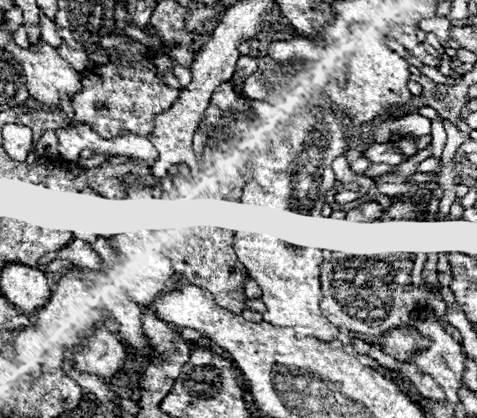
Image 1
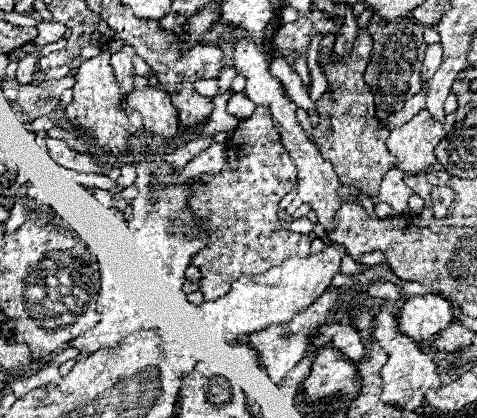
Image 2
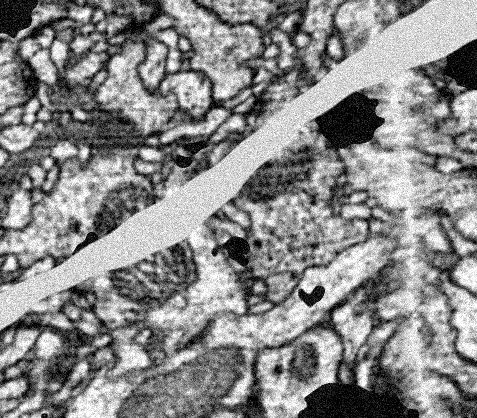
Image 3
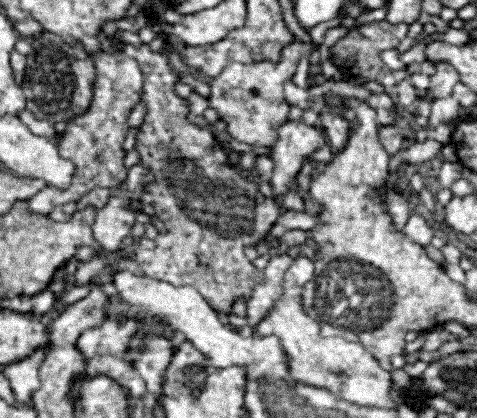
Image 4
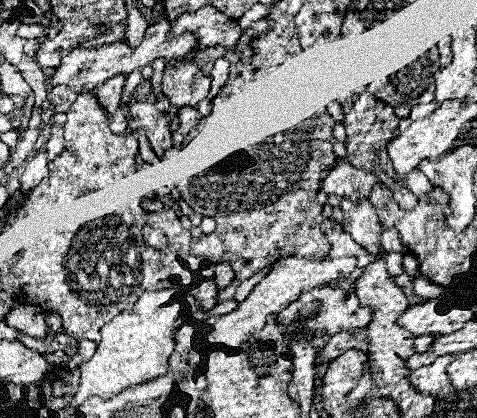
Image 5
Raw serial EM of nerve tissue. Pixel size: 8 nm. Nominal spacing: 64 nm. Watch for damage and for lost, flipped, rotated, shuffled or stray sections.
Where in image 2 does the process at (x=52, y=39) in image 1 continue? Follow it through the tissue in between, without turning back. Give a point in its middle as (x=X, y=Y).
(x=412, y=108)

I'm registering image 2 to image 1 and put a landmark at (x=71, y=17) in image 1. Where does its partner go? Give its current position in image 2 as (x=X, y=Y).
(x=408, y=75)

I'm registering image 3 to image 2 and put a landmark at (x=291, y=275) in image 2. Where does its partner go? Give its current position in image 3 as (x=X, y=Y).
(x=353, y=258)

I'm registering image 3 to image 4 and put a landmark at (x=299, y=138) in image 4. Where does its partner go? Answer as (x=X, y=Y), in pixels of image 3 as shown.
(x=184, y=92)

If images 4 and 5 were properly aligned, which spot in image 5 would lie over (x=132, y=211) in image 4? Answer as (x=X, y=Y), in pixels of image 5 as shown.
(x=338, y=191)

